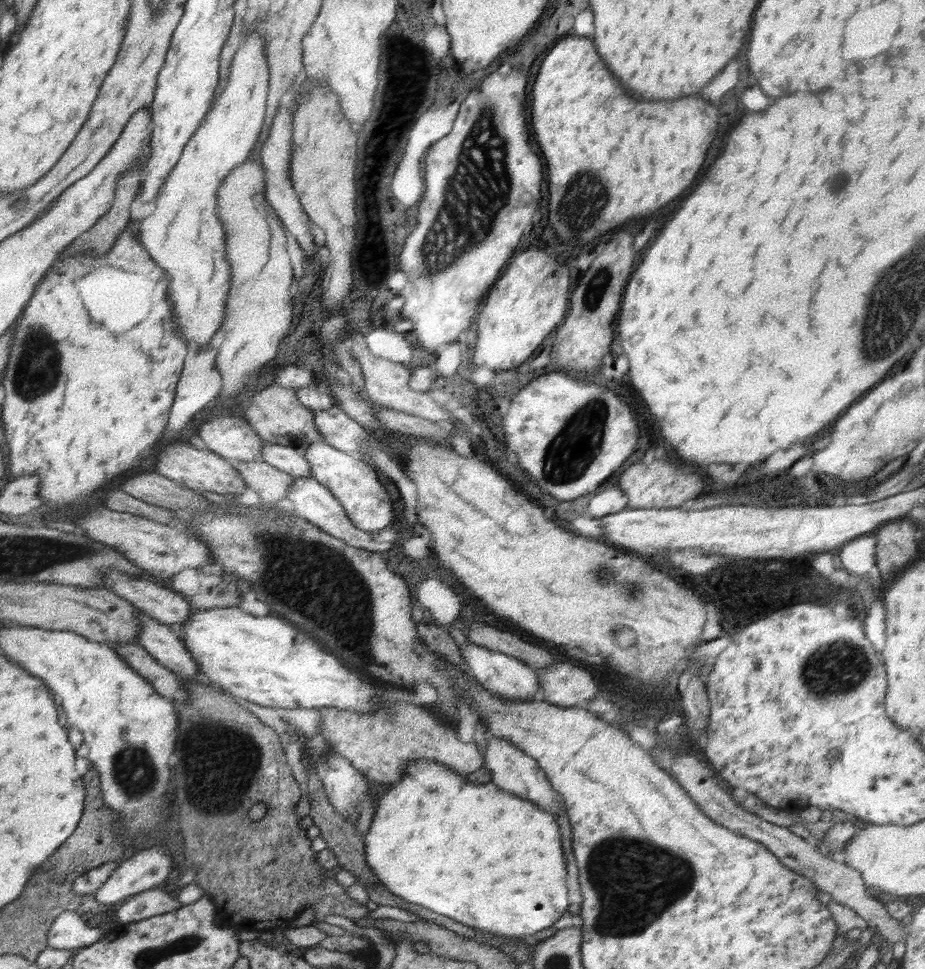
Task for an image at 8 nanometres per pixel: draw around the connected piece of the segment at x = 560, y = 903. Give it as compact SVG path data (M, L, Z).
M418 760L406 766L404 776L398 782L391 784L390 790L385 792L379 800L370 828L362 839L364 839L364 857L366 857L368 867L376 873L376 877L392 895L397 895L404 901L422 906L432 913L440 914L472 929L502 937L525 938L552 927L563 914L566 914L568 904L570 904L570 896L566 888L564 858L560 856L562 854L560 830L554 815L536 803L519 798L519 795L501 791L491 781L488 783L468 782L466 775L456 774L448 766L438 764L438 762Z

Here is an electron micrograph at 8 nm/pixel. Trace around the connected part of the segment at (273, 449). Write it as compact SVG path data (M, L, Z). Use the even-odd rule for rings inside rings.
M265 442L262 460L294 478L312 477L312 467L308 465L306 457L293 447L270 445Z

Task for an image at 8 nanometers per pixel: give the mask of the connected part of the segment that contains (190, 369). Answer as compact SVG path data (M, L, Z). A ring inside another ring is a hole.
M210 346L210 350L196 350L196 352L198 352L198 354L196 354L192 360L188 360L188 358L190 358L190 352L188 352L183 366L185 375L180 377L178 386L176 387L176 394L171 406L167 425L168 432L172 435L180 434L180 432L186 428L186 424L190 422L190 419L196 413L200 412L206 404L210 404L210 402L216 398L222 386L220 373L214 368L216 348Z

